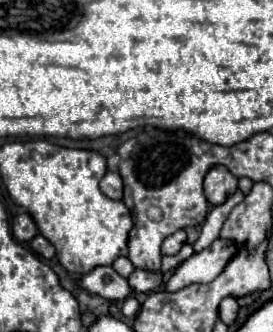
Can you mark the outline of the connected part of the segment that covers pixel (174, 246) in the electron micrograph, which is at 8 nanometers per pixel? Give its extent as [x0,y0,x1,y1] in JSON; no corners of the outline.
[162,229,186,255]

